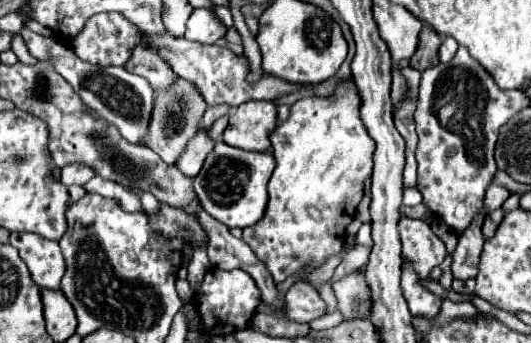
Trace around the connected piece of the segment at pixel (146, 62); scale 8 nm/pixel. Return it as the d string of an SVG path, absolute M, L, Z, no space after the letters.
M141 44L141 48L133 52L133 60L129 60L127 68L129 72L137 72L139 76L145 76L149 84L155 88L155 92L157 88L167 88L177 78L177 74L169 70L165 60L161 60L157 52L153 52L147 44Z

